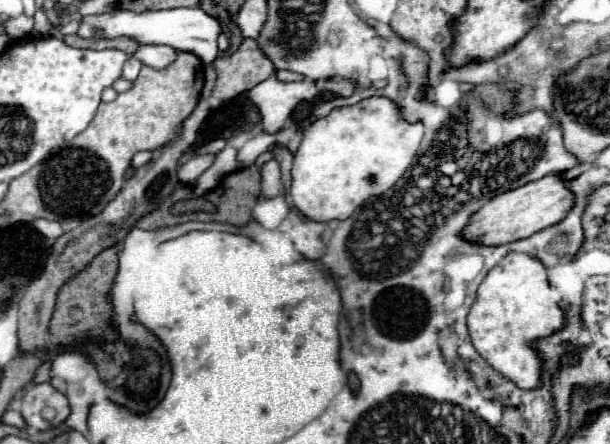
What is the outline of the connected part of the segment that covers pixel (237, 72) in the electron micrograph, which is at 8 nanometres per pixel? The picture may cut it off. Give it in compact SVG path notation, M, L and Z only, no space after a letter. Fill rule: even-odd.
M243 39L233 55L215 59L213 67L217 71L213 95L221 101L231 101L273 73L273 63L261 55L255 39Z

